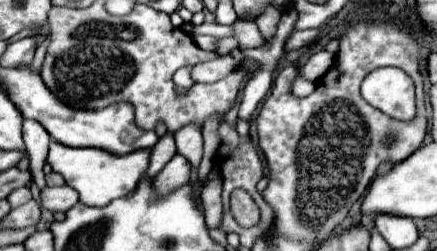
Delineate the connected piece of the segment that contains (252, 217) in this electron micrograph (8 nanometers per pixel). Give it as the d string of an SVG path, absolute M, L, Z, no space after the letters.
M234 190L232 192L232 204L230 204L230 208L232 208L232 214L234 214L236 222L240 226L244 226L244 228L254 226L258 222L258 218L260 218L258 206L250 198L250 194L244 192L244 190Z

